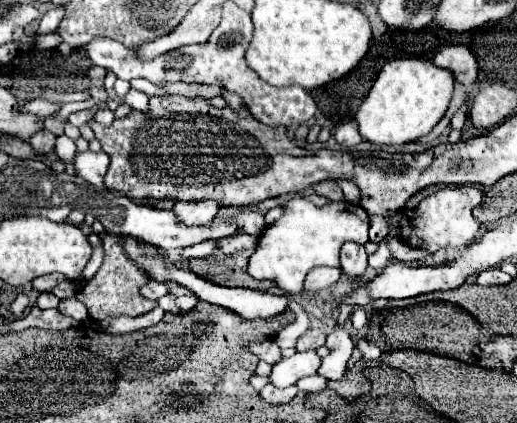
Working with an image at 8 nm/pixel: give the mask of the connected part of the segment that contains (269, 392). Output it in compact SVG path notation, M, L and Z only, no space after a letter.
M266 385L264 389L260 389L260 397L270 403L270 405L282 405L294 399L294 395L298 393L298 387L292 385L288 389L276 389L274 385Z

